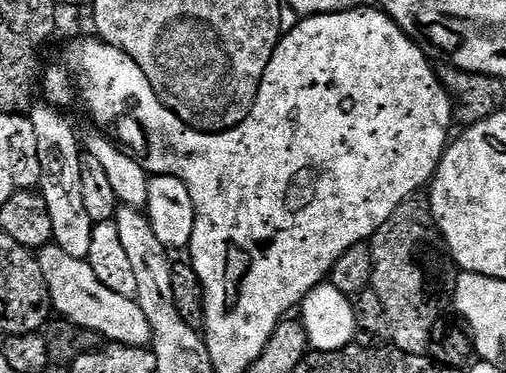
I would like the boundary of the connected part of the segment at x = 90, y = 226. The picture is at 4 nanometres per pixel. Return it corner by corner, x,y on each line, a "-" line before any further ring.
36,105
29,112
31,124
37,133
37,153
41,161
38,190
45,205
49,205
49,217
53,220
54,246
65,249
69,257
86,259
93,242
95,224
85,210
85,196
81,193
81,165
84,157
81,139
75,136
70,121
59,112
62,110
51,105
46,106

